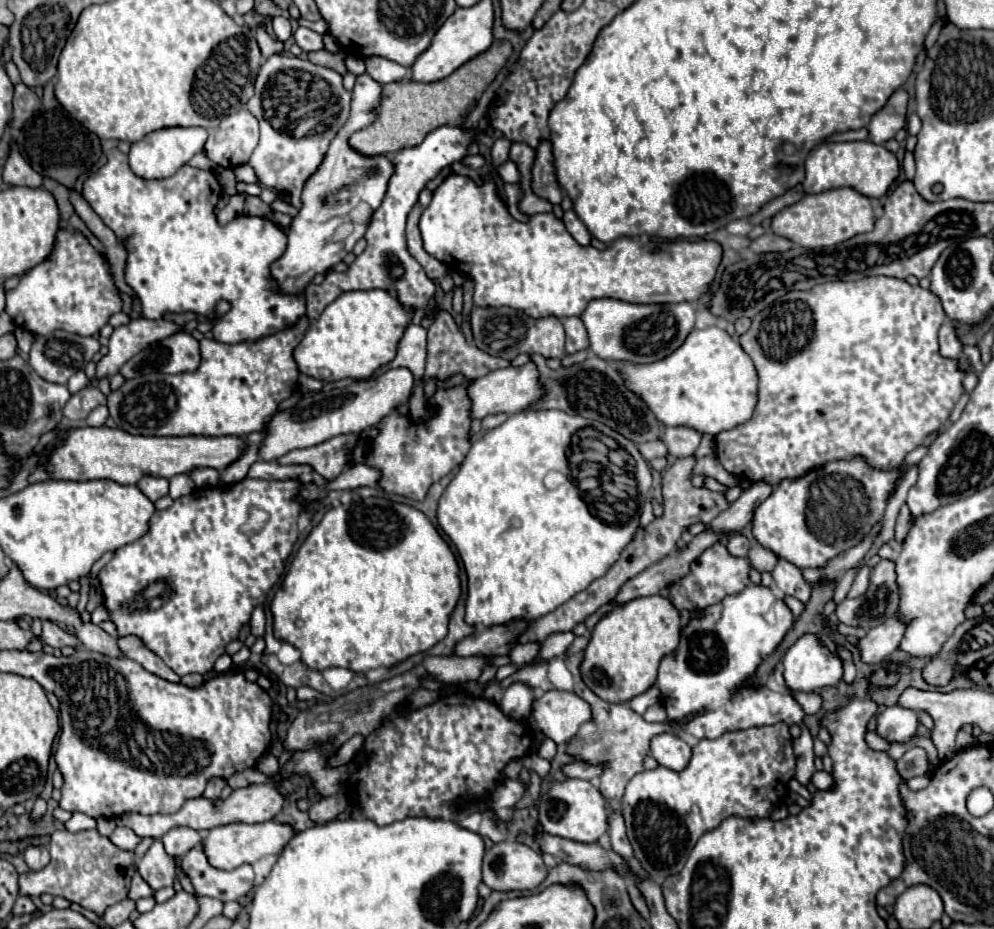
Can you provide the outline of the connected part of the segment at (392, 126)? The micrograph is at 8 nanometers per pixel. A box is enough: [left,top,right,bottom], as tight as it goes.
[349,40,513,156]

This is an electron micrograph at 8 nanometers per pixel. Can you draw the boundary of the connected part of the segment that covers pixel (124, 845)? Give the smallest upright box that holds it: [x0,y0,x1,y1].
[109,826,141,850]

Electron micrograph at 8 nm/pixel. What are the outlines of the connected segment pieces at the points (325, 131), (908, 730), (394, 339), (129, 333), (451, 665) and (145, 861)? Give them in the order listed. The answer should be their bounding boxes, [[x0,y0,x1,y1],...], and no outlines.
[[247,56,351,208],[877,706,917,742],[293,290,413,382],[93,318,181,384],[421,656,487,684],[137,840,177,890]]

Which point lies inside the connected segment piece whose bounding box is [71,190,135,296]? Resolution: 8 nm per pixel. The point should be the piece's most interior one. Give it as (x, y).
(115, 252)

